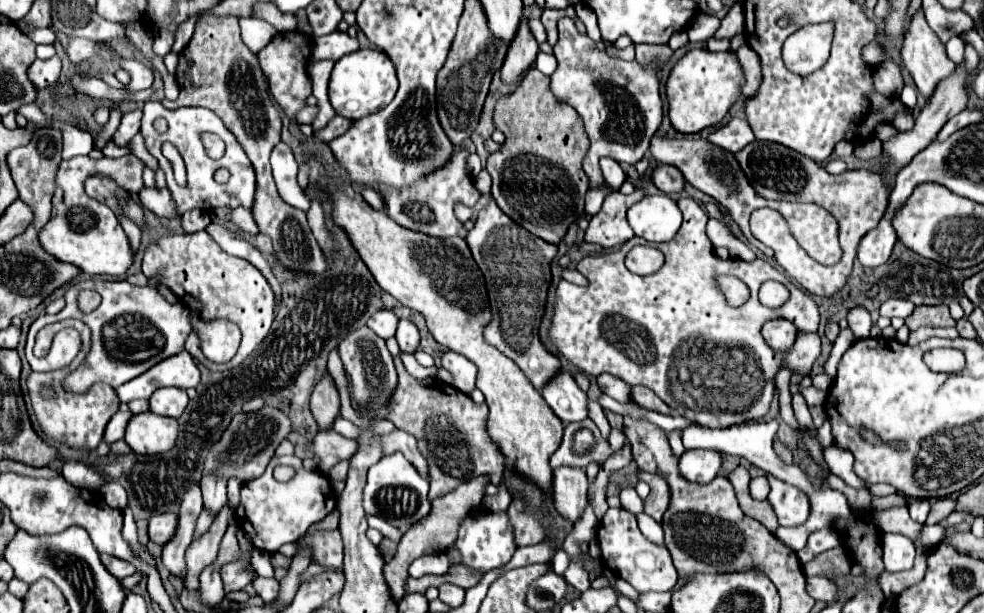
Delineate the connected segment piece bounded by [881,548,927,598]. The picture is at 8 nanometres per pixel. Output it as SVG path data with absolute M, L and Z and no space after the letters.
M919 548L917 550L917 558L915 558L915 566L909 572L901 572L901 574L889 574L883 572L881 574L881 586L885 586L885 596L897 596L901 594L903 586L911 586L917 584L923 576L925 576L925 560L927 560L927 548Z

